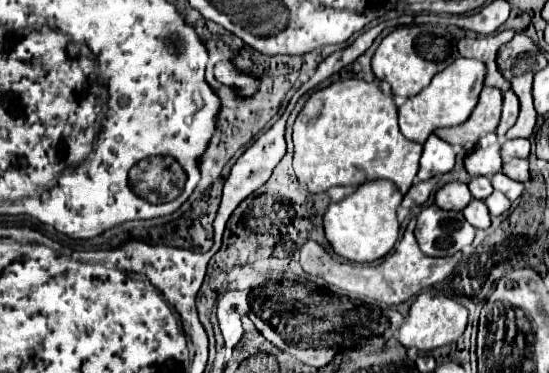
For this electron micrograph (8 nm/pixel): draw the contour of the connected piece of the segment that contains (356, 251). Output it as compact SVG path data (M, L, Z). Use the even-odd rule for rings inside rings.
M369 180L361 184L353 194L341 202L333 202L323 216L325 236L333 246L335 254L349 262L375 262L389 254L399 238L397 206L401 204L403 194L389 180Z

